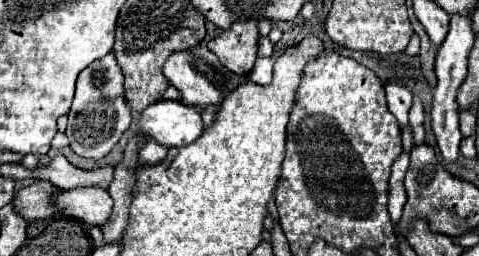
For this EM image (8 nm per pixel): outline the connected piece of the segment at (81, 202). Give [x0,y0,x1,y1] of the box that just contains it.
[56,187,114,225]

